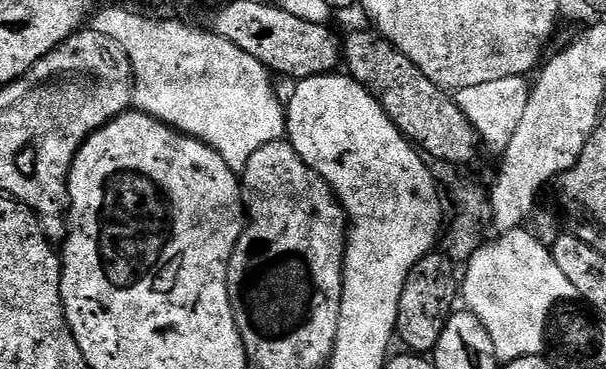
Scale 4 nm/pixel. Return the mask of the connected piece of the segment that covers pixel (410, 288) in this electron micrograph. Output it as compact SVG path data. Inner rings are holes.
M432 253L421 257L417 265L409 273L405 281L405 289L401 293L401 305L397 313L398 342L403 342L408 352L434 352L437 341L441 341L441 333L456 310L457 300L461 295L461 279L455 275L456 260L446 253Z

